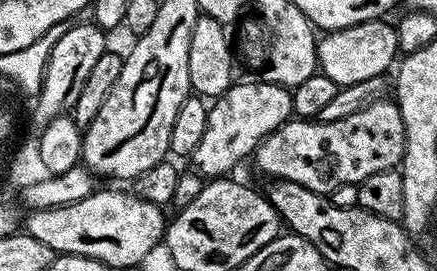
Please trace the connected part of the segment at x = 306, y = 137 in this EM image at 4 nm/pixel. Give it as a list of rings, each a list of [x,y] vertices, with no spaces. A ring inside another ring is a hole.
[[[392,99],[376,100],[363,110],[339,122],[286,122],[261,142],[255,153],[257,168],[273,180],[290,180],[322,194],[330,194],[345,184],[361,184],[371,174],[394,171],[405,156],[405,127],[401,111]]]

